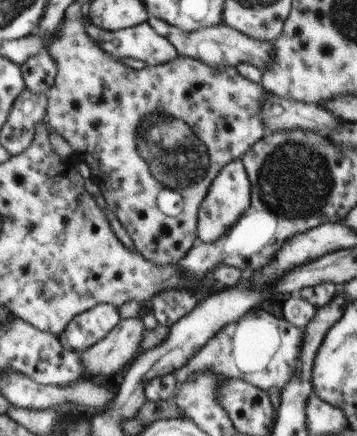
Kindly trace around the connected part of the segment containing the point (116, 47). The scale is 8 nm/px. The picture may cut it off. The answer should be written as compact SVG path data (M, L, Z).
M84 18L86 30L99 46L116 59L135 58L148 65L162 65L178 56L176 48L148 22L118 31L102 31L88 18Z

